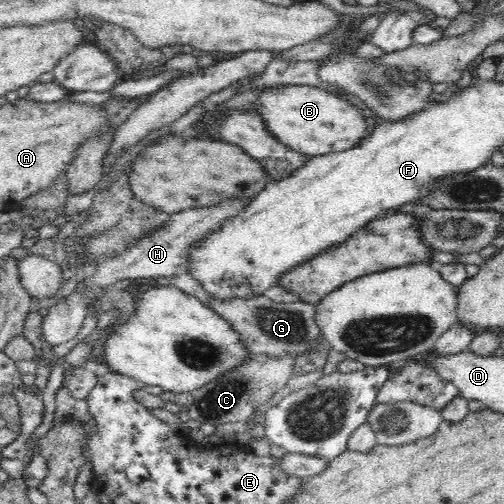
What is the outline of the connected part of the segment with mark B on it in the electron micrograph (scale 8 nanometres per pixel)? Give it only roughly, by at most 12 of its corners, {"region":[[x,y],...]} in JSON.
{"region":[[312,85],[258,96],[281,144],[309,157],[355,148],[364,114]]}

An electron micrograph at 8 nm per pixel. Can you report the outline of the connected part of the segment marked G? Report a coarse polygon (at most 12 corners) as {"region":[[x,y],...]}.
{"region":[[266,295],[210,308],[249,355],[310,352],[320,338],[315,305]]}

